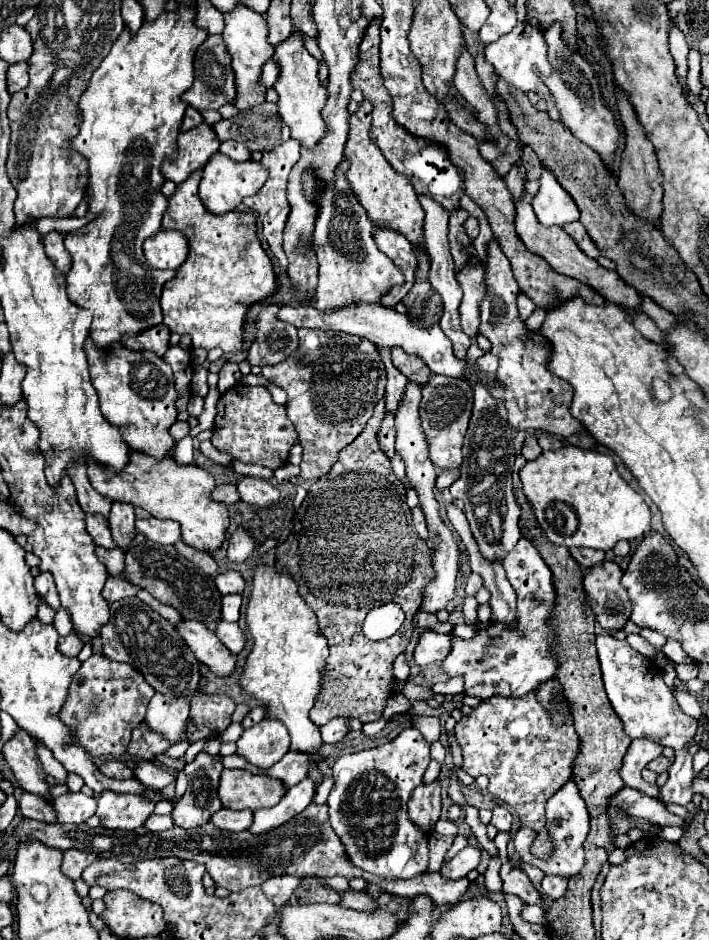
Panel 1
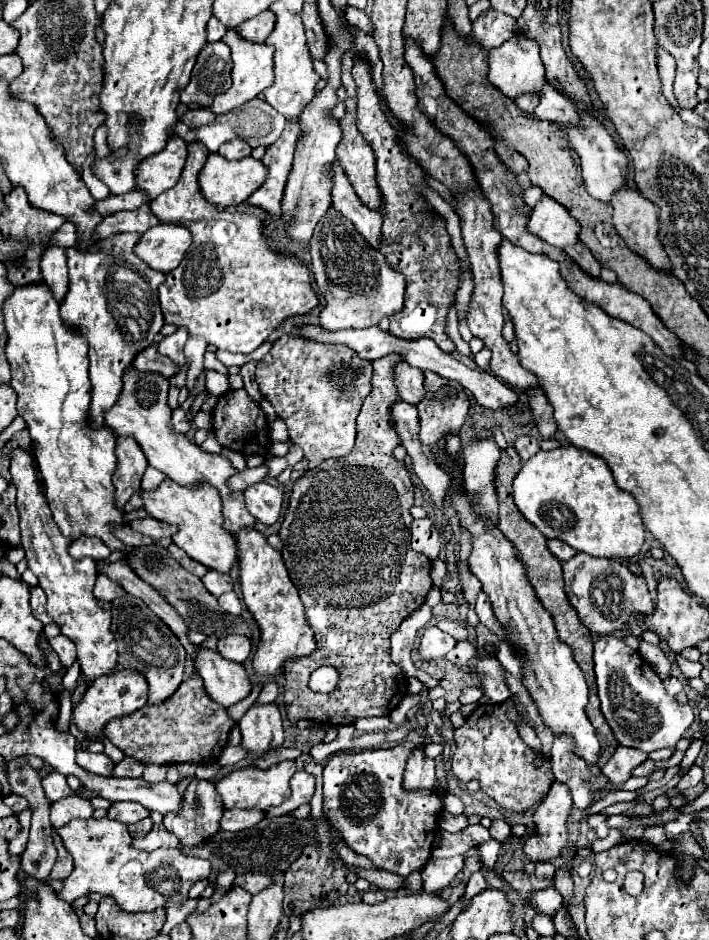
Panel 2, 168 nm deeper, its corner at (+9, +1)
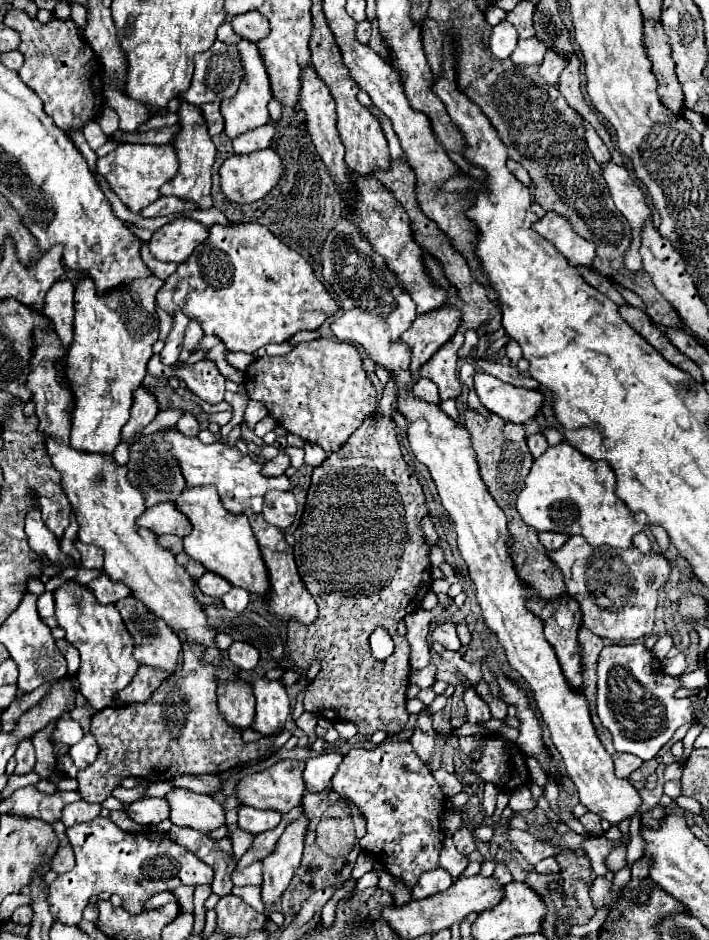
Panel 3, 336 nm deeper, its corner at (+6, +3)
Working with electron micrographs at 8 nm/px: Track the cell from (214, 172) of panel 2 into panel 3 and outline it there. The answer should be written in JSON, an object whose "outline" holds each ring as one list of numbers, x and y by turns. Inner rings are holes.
{"outline":[[272,148,250,152,250,154,234,154,232,158,224,160,224,164,220,166,220,188,226,194,226,198,230,198,232,202,252,204,264,198,270,190,274,190,282,176,284,176,282,158]]}

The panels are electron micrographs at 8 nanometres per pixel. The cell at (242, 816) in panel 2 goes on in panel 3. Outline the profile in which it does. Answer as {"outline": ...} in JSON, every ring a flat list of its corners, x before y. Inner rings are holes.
{"outline":[[242,806,238,812,238,826,250,834,262,834,266,830,272,830,280,824,282,814,272,810,256,810]]}

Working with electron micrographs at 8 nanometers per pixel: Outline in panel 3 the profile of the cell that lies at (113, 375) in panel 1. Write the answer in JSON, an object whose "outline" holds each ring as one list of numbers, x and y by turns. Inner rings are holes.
{"outline":[[166,428,162,430,166,442,172,444,172,454,180,458,180,468,184,472,184,478,188,486,208,486,214,484,218,488,220,500,226,510,240,514,246,508,252,508,254,512,262,512,264,496,272,490,284,490,290,492,294,488,292,478,286,474,282,476,264,476,262,474,262,464,254,462,248,454,242,454,236,446,228,446,224,442,214,442,214,444,204,444,198,438,188,438,180,434,176,428]]}

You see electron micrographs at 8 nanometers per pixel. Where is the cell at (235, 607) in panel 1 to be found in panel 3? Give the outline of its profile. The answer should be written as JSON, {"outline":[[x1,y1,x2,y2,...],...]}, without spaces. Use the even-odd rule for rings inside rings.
{"outline":[[232,588,228,594,222,596,222,604,226,606,226,610,234,610,234,612,246,610,248,602,250,602,250,594,242,588]]}

